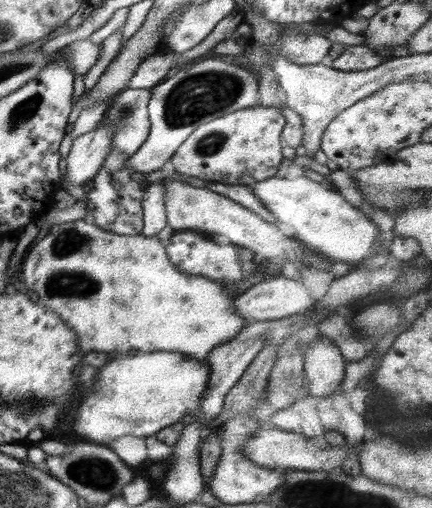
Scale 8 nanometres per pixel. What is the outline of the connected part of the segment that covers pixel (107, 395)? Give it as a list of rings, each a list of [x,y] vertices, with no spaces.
[[[134,352],[124,354],[125,358],[113,360],[99,368],[97,380],[93,381],[93,389],[77,402],[73,410],[72,429],[88,442],[105,445],[106,447],[121,436],[135,436],[144,439],[154,436],[162,428],[181,422],[185,414],[199,416],[201,395],[207,389],[209,364],[189,358],[179,352]]]

